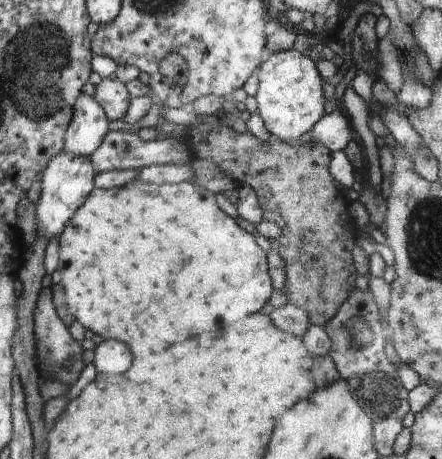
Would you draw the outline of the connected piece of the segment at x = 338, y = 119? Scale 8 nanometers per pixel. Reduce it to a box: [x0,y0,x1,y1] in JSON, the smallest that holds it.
[311,108,355,152]

